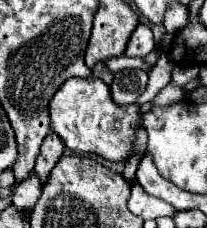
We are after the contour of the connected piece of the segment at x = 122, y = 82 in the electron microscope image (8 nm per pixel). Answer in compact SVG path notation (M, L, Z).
M124 69L124 71L116 71L112 85L110 85L110 93L116 105L132 105L136 103L138 95L144 93L146 89L146 81L148 75L140 69Z

